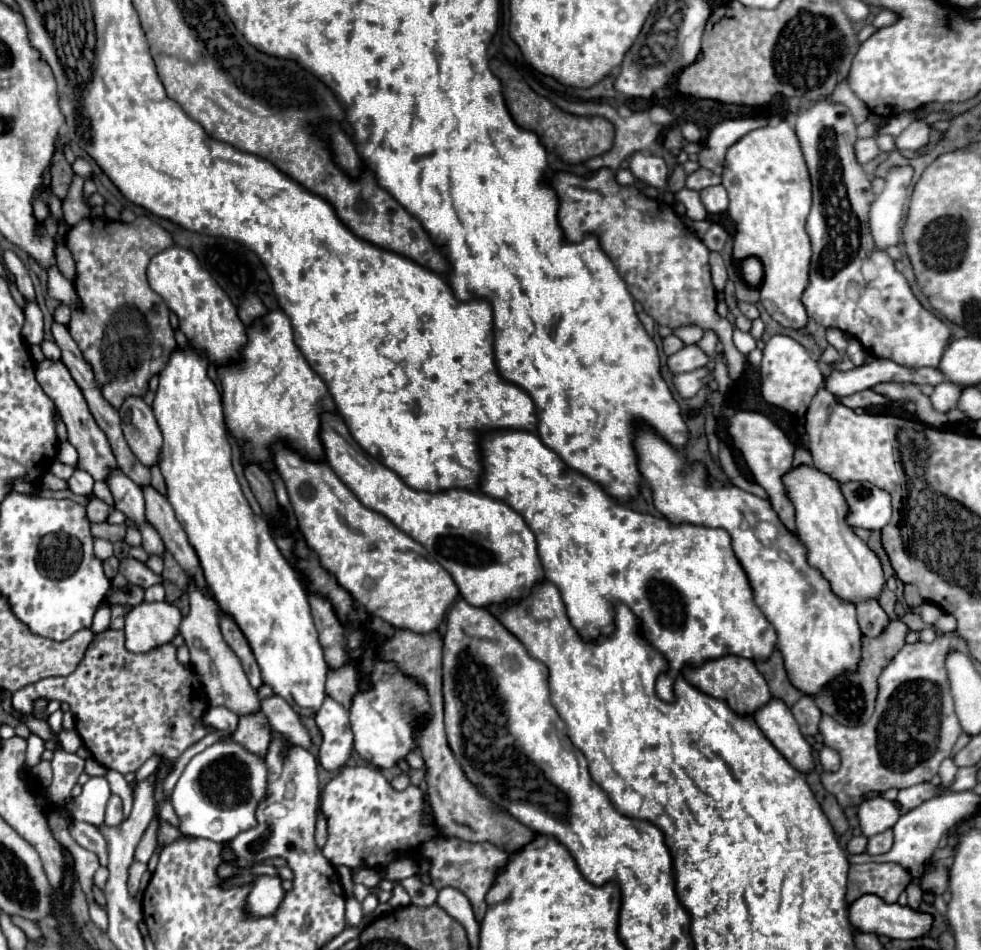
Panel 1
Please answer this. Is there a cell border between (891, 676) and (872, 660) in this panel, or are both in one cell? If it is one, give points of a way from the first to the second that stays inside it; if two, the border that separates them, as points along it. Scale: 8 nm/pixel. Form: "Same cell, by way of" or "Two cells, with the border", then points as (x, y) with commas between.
Two cells, with the border (876, 699), (879, 693), (878, 679), (880, 673), (891, 662), (892, 657), (899, 653), (901, 648)

